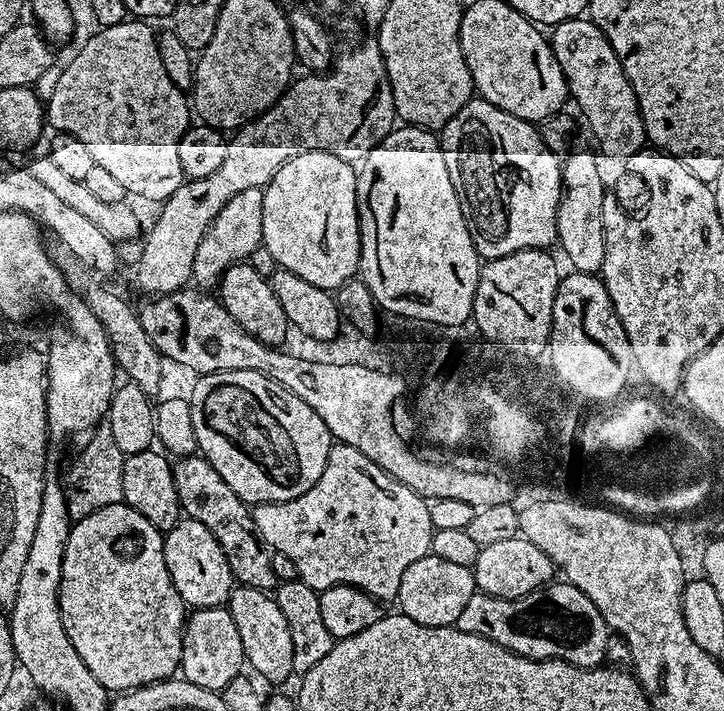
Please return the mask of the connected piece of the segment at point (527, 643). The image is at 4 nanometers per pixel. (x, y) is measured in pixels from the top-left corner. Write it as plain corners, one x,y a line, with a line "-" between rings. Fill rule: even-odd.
549,583
546,590
537,590
531,592
529,596
519,596
513,600
501,596
488,596
485,592
477,590
463,607
454,627
466,634
478,634
482,638
493,640
498,646
531,660
562,658
567,664
579,668
601,667
605,663
604,655
608,652
608,636
610,637
608,623
602,618
594,602
590,602
590,598
583,596
575,586
569,583
561,583
562,585
556,583

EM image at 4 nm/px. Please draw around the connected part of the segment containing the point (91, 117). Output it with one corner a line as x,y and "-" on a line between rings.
129,18
118,26
100,28
95,34
89,35
85,39
89,40
85,42
84,49
65,66
64,73
57,78
56,85
53,86
48,100
46,96
46,120
51,127
53,124
53,129
69,132
74,138
78,138
78,142
86,142
86,150
90,150
90,158
94,158
94,162
98,166
102,166
113,178
118,182
122,182
125,193
132,195
133,192
134,195
141,196
144,200
162,202
166,198
170,198
170,194
174,194
174,190
178,190
178,186
184,183
186,179
182,170
182,162
178,162
178,142
185,130
190,126
190,120
188,120
188,112
190,116
190,100
166,74
166,69
162,66
162,58
156,45
157,29
152,29
148,24
151,23
145,22
140,18

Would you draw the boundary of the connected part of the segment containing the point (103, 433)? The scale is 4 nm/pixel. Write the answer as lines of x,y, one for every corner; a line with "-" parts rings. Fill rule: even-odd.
107,426
97,427
88,438
84,449
69,462
68,469
62,472
66,510
69,521
72,522
86,518
106,506
119,504
124,499
122,494
122,470
124,469
122,450
118,450
118,445
114,443
114,437
110,435

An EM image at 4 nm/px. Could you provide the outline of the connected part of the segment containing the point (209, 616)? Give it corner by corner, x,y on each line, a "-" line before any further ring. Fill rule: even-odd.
227,607
195,609
184,625
184,645
179,666
183,679
194,686
202,686
202,690
221,692
226,682
241,675
245,668
242,637
239,636
238,626
234,626
234,618
228,613

